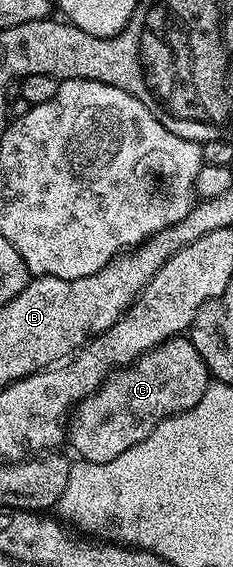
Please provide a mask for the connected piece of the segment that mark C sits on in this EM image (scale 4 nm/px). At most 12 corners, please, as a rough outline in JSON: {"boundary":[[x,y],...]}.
{"boundary":[[189,335],[115,368],[68,420],[93,464],[196,406],[211,380]]}

